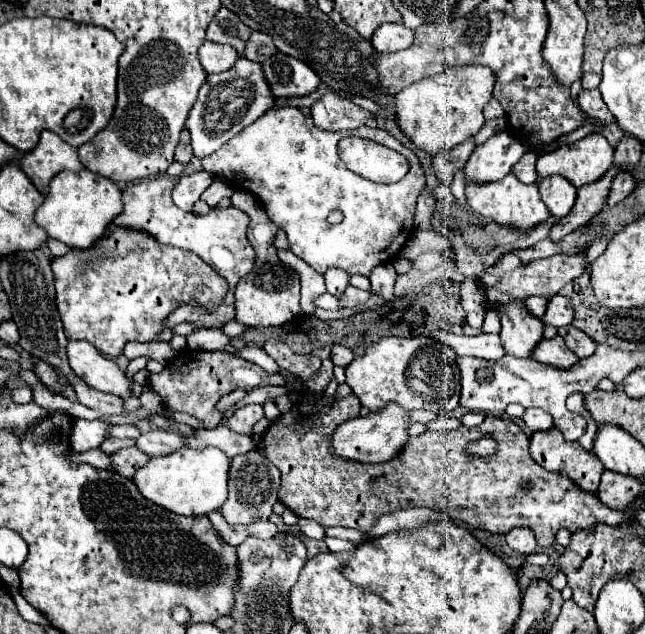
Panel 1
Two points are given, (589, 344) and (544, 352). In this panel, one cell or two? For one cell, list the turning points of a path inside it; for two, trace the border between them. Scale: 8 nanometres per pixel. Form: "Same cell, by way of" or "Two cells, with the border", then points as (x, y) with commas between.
Two cells, with the border (563, 337), (563, 339), (565, 340), (565, 345), (567, 345), (567, 347), (573, 353), (575, 353), (575, 355), (580, 360)

